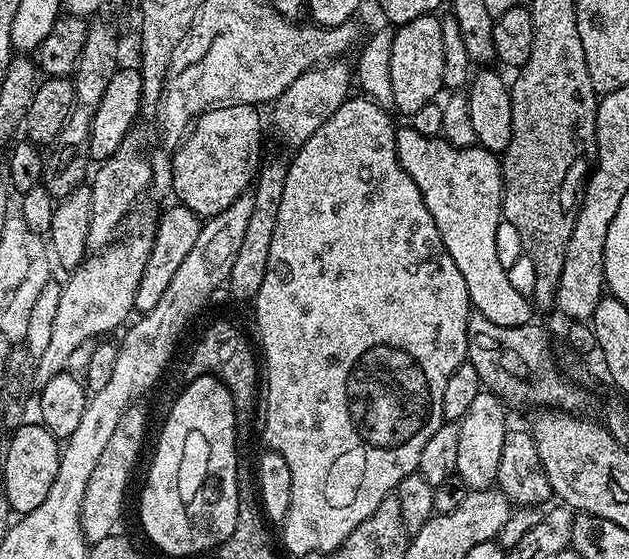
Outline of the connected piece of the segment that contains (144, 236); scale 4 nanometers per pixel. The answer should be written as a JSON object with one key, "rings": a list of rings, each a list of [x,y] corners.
{"rings":[[[155,213],[146,215],[140,226],[134,227],[128,235],[125,233],[107,250],[87,257],[83,264],[67,275],[68,283],[63,283],[58,296],[58,312],[54,316],[54,332],[50,336],[50,344],[46,352],[35,359],[37,387],[43,387],[56,374],[65,373],[70,356],[74,356],[74,348],[109,335],[106,333],[118,329],[124,321],[123,326],[129,321],[128,313],[133,313],[136,304],[138,280],[142,280],[146,260],[150,260],[157,221]]]}

